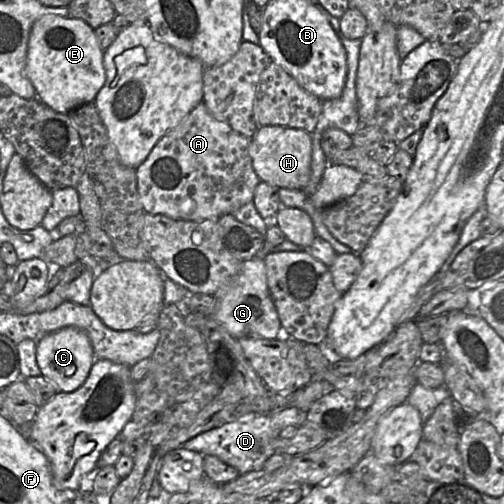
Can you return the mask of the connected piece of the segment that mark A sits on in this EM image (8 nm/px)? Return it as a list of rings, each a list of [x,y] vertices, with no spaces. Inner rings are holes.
[[[199,103],[178,126],[157,142],[146,160],[135,169],[143,209],[152,215],[185,221],[218,220],[224,215],[234,215],[242,206],[253,201],[255,189],[261,182],[249,154],[250,143],[250,138],[215,119],[204,103]]]

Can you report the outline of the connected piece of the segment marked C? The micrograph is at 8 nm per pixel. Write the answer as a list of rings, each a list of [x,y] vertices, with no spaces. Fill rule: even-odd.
[[[64,327],[36,342],[36,361],[41,375],[56,385],[61,392],[80,388],[89,376],[95,354],[88,335],[75,327]]]

